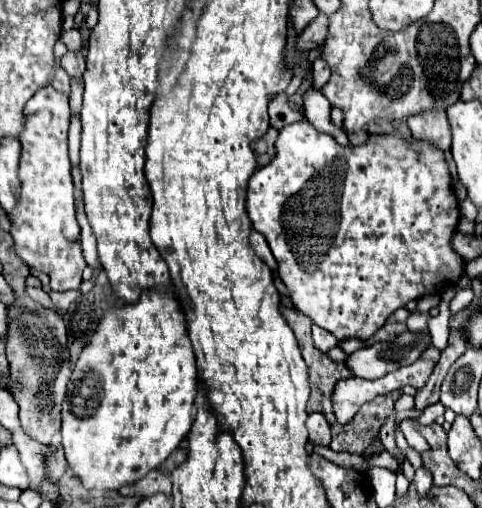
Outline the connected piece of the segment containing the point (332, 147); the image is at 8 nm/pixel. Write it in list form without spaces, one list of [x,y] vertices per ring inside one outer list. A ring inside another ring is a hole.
[[[297,122],[297,124],[285,126],[279,132],[275,148],[277,148],[275,158],[267,166],[259,168],[249,180],[247,214],[251,218],[253,228],[267,238],[267,244],[271,246],[271,252],[279,264],[279,276],[287,286],[287,290],[291,292],[293,304],[297,306],[299,312],[307,314],[317,326],[323,326],[325,330],[335,334],[339,342],[347,338],[367,340],[385,324],[385,320],[397,308],[403,308],[407,306],[407,302],[417,300],[425,294],[435,294],[437,286],[439,286],[439,292],[445,292],[457,284],[457,280],[465,272],[465,262],[463,258],[459,258],[459,254],[451,250],[449,240],[459,222],[459,202],[453,194],[453,188],[449,182],[451,180],[449,168],[441,150],[435,150],[435,146],[427,146],[427,142],[415,142],[407,126],[395,126],[395,134],[385,134],[385,136],[373,134],[365,146],[355,146],[355,150],[351,150],[337,144],[333,136],[315,130],[309,122]]]

